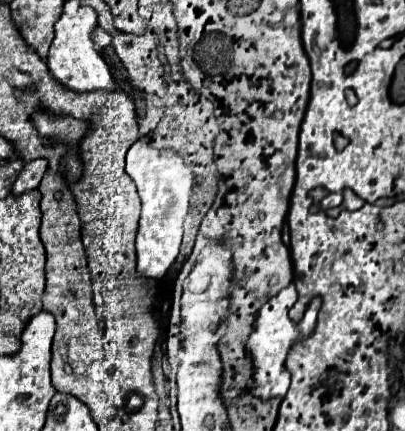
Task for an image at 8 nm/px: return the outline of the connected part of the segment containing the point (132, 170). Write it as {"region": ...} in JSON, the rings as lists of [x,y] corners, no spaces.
{"region":[[[137,141],[127,153],[127,175],[135,181],[143,205],[137,231],[137,273],[147,279],[161,279],[179,255],[193,171],[175,151],[155,149],[145,141]]]}

